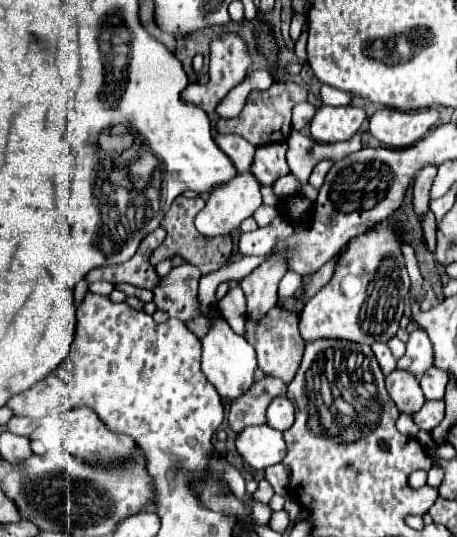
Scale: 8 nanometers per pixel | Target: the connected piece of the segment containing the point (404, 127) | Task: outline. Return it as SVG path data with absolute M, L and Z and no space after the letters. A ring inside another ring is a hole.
M382 107L370 119L370 133L386 147L402 149L420 141L436 121L436 109L398 111Z

